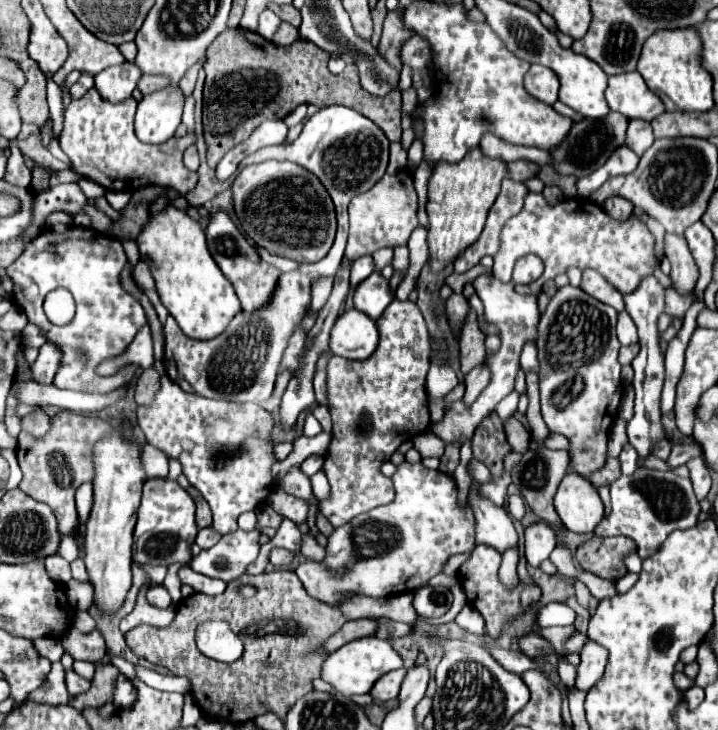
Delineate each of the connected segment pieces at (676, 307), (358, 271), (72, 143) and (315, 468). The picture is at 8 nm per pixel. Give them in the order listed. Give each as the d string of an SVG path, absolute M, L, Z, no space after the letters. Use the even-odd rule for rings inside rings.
M669 288L667 290L667 298L665 298L665 312L671 314L671 316L681 316L689 310L689 306L697 300L695 296L695 290L687 292L687 294L681 294L677 292L675 288Z
M361 256L351 266L351 286L355 288L359 282L363 282L371 272L375 270L371 256Z
M93 86L91 90L87 90L87 94L79 100L73 100L69 104L69 108L65 110L65 126L63 132L59 136L59 144L61 150L69 156L71 160L71 170L79 172L81 176L101 184L105 190L139 190L141 186L163 186L163 188L171 188L175 192L179 192L181 196L185 196L189 190L195 188L199 176L197 172L191 172L189 168L185 168L183 164L183 152L189 146L189 138L195 138L195 134L187 134L181 138L171 138L165 144L153 146L153 144L143 144L135 132L133 132L133 116L135 116L135 108L137 108L137 100L131 96L123 102L109 102L105 100L97 88Z
M319 454L309 456L309 458L301 464L301 470L303 470L303 472L307 472L309 476L313 476L315 472L319 472L321 468L323 468L323 456L319 456Z

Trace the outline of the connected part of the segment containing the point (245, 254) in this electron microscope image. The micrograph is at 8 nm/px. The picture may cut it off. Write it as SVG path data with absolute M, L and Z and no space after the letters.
M217 212L213 216L213 222L209 222L207 226L207 244L209 244L209 252L213 256L213 260L217 262L217 266L221 268L221 272L225 274L225 278L233 284L237 298L241 302L241 308L247 312L257 310L259 306L263 306L267 302L267 298L271 298L273 290L275 290L275 282L279 278L279 270L269 266L267 262L263 262L253 244L249 244L245 240L245 236L237 230L237 226L229 220L229 216L225 212Z

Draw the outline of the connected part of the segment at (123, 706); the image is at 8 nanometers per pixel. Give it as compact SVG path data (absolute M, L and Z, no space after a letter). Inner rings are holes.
M119 676L119 682L117 682L117 688L115 688L115 708L117 710L129 710L137 700L137 694L135 694L135 688L131 684L131 680L127 680L125 676Z

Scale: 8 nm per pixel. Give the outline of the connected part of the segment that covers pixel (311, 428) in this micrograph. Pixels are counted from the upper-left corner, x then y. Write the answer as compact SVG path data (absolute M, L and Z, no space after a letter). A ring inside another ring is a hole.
M307 410L307 418L303 424L303 434L305 436L317 436L321 432L321 424L317 422L317 418L313 418L313 414Z

